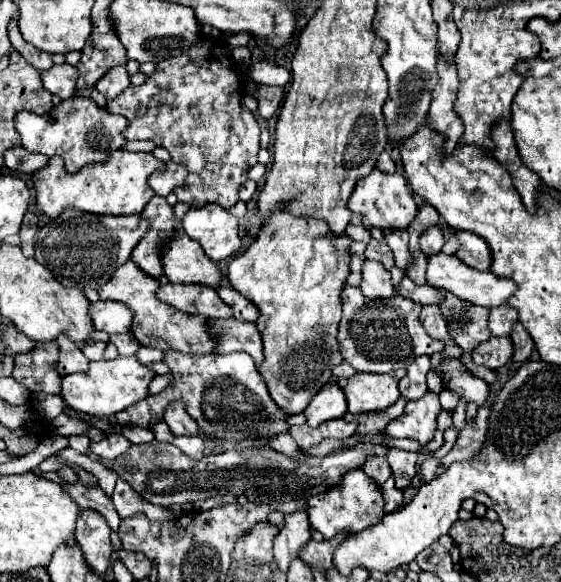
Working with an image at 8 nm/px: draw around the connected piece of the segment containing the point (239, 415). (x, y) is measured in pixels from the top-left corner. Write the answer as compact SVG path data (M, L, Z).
M169 349L165 351L163 363L171 369L173 375L171 385L161 393L145 397L141 403L131 405L129 409L117 413L115 421L119 427L131 423L139 427L151 427L163 417L163 411L171 401L183 399L187 403L189 415L197 419L201 431L211 439L231 441L231 443L249 439L269 441L275 435L289 431L289 425L285 423L287 413L273 403L273 399L265 389L263 377L257 373L253 357L249 357L247 353L191 355L191 353L179 353L177 349Z

